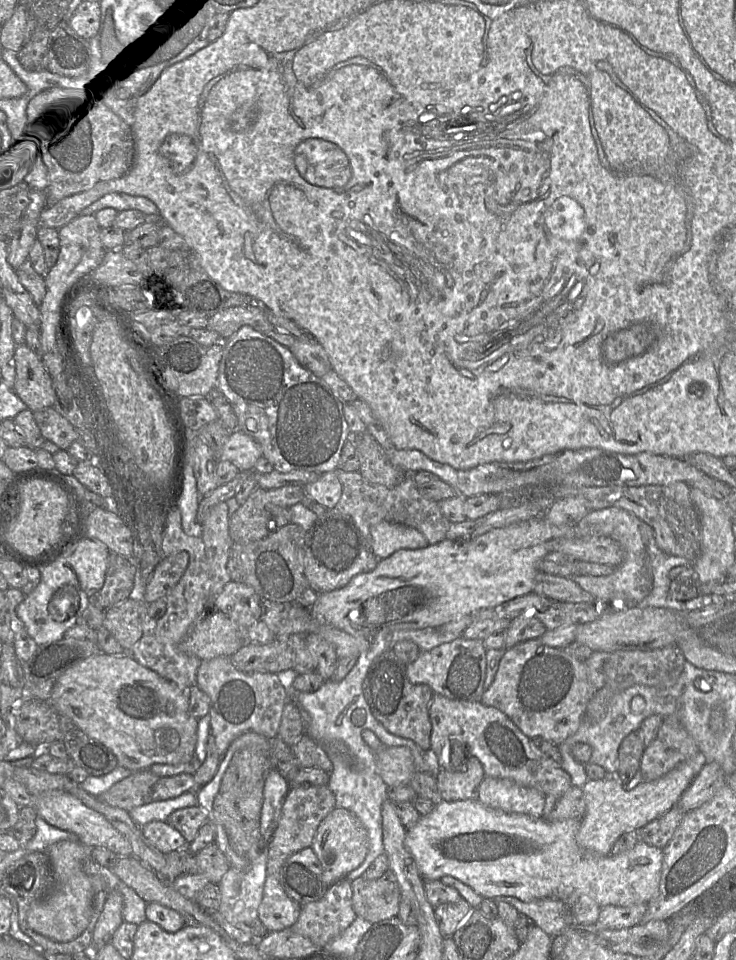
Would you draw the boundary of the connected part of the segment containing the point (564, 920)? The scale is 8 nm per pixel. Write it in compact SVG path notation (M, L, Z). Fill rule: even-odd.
M514 897L493 899L497 904L500 900L509 903L521 915L531 918L551 937L558 936L572 925L572 917L566 904L556 898L543 898L530 902L521 901Z

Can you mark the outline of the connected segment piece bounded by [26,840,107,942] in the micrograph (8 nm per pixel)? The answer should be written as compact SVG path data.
M78 840L59 841L47 849L53 874L52 891L30 905L26 921L31 929L57 942L73 940L86 929L94 895L101 890L107 891L101 876L90 876L83 871L83 862L92 859L91 851L91 847Z

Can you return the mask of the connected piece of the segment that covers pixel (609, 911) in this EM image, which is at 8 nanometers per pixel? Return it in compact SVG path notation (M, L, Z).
M635 904L628 907L608 905L601 908L595 925L602 929L631 928L642 922L647 904Z

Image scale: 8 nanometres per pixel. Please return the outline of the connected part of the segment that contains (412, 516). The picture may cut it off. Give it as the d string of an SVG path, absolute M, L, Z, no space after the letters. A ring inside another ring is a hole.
M337 469L335 473L342 484L342 496L335 509L353 518L369 548L372 548L371 527L380 522L415 528L426 537L430 545L446 538L451 522L441 512L439 502L428 500L419 493L413 475L408 474L399 485L387 488L368 482L359 471L345 472Z

